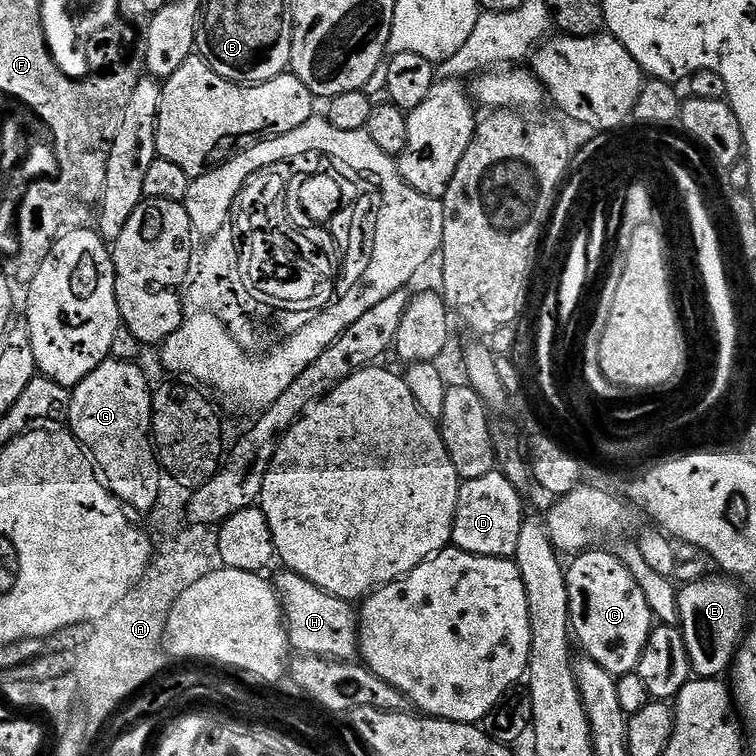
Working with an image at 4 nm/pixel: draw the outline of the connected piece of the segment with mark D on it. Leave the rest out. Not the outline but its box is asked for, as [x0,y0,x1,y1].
[451,470,526,557]

